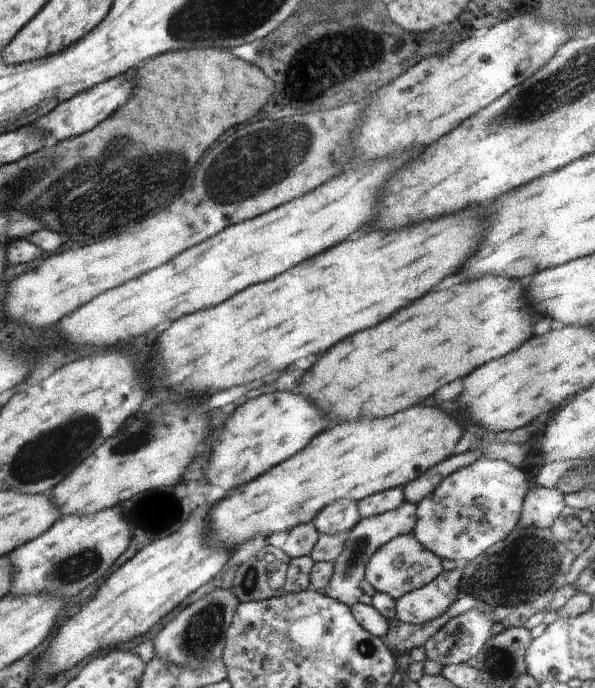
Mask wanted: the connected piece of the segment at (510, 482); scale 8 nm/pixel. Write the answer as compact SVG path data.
M480 457L444 478L432 494L416 505L417 521L412 534L441 559L471 561L517 528L529 487L521 469L505 460Z

